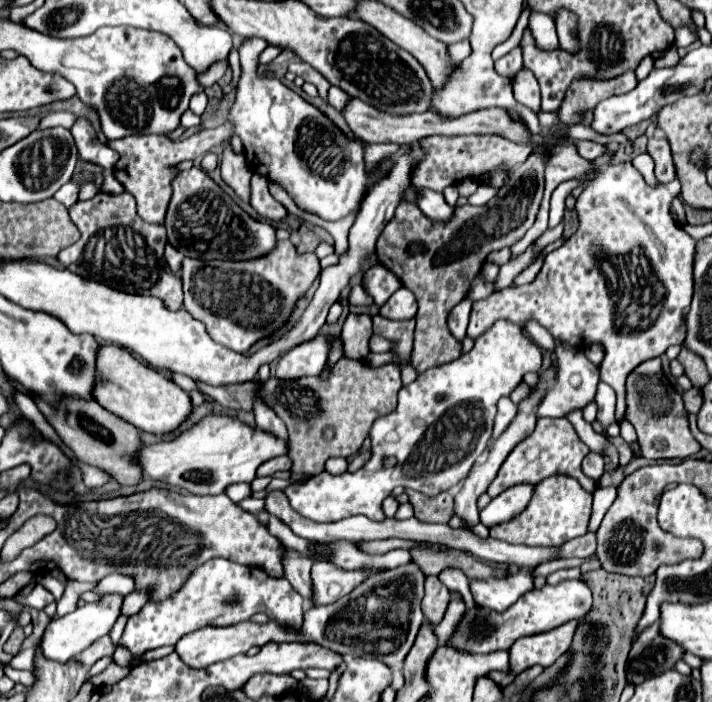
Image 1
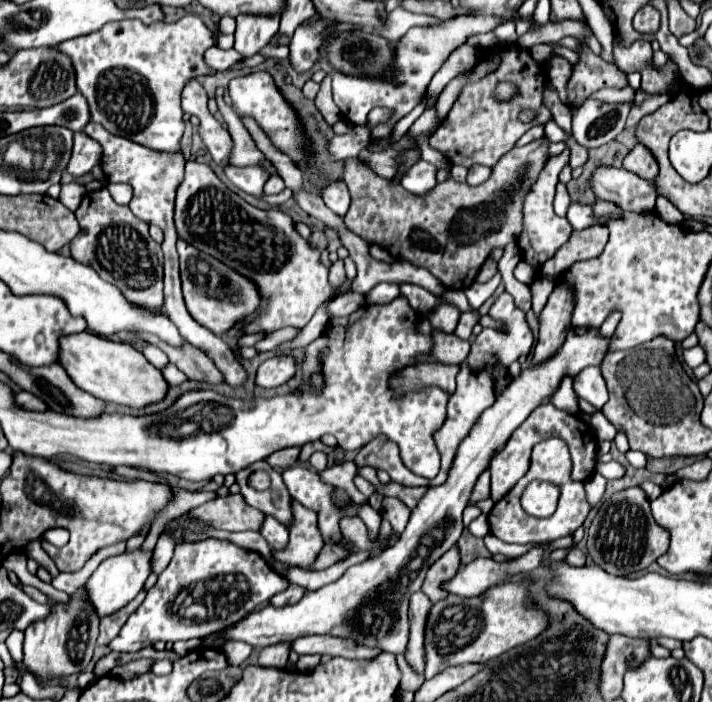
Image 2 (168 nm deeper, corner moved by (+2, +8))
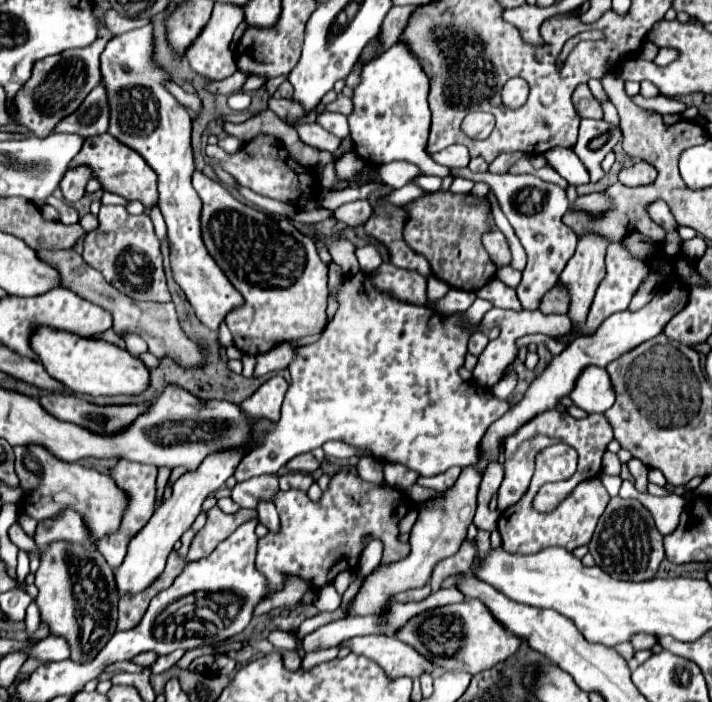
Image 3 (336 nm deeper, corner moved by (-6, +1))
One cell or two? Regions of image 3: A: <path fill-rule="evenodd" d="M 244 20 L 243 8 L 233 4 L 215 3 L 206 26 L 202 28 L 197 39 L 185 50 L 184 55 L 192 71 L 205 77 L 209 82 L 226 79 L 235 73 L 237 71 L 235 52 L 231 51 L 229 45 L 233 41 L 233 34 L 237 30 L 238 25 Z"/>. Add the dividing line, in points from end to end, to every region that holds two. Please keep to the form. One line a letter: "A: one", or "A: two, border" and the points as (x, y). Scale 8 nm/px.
A: one

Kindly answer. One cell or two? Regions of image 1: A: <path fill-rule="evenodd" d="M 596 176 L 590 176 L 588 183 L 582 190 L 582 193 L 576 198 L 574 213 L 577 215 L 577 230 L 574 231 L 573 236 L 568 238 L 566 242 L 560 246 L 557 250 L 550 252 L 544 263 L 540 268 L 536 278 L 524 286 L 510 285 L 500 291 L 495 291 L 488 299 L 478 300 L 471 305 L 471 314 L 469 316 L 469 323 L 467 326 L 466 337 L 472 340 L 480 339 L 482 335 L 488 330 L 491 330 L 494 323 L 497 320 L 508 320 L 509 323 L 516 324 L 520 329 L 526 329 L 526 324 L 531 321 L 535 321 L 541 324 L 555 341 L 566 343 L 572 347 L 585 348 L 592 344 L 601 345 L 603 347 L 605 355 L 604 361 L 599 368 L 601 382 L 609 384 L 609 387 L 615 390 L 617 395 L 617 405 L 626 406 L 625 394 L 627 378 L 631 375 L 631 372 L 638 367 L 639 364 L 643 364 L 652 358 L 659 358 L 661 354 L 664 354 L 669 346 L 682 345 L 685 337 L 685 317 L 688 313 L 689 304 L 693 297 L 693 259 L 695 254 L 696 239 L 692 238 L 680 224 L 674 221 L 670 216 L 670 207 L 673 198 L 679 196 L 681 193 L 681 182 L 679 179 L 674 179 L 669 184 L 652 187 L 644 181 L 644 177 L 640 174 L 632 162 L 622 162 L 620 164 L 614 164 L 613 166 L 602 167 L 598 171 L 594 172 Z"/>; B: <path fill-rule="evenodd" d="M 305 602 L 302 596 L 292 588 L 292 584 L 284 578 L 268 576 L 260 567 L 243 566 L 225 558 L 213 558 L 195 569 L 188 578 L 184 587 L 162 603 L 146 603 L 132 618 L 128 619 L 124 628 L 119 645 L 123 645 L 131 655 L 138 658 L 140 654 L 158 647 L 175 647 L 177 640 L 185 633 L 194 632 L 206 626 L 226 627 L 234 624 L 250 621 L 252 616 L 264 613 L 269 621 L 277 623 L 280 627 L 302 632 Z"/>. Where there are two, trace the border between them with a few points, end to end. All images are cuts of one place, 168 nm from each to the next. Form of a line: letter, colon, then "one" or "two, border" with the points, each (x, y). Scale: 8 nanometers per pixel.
A: one
B: one

